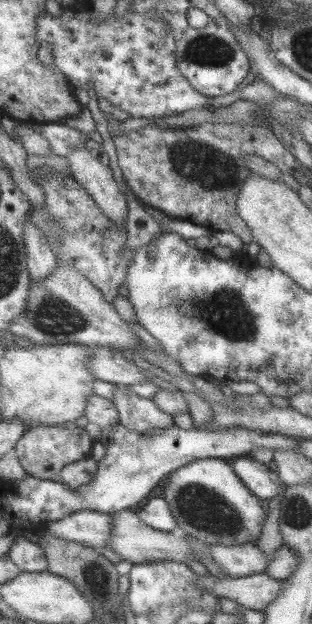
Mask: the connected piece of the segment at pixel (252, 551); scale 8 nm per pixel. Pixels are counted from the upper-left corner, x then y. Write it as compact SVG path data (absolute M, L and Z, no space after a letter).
M254 542L233 546L212 544L208 548L216 564L230 578L265 573L271 563L265 552L261 552Z

